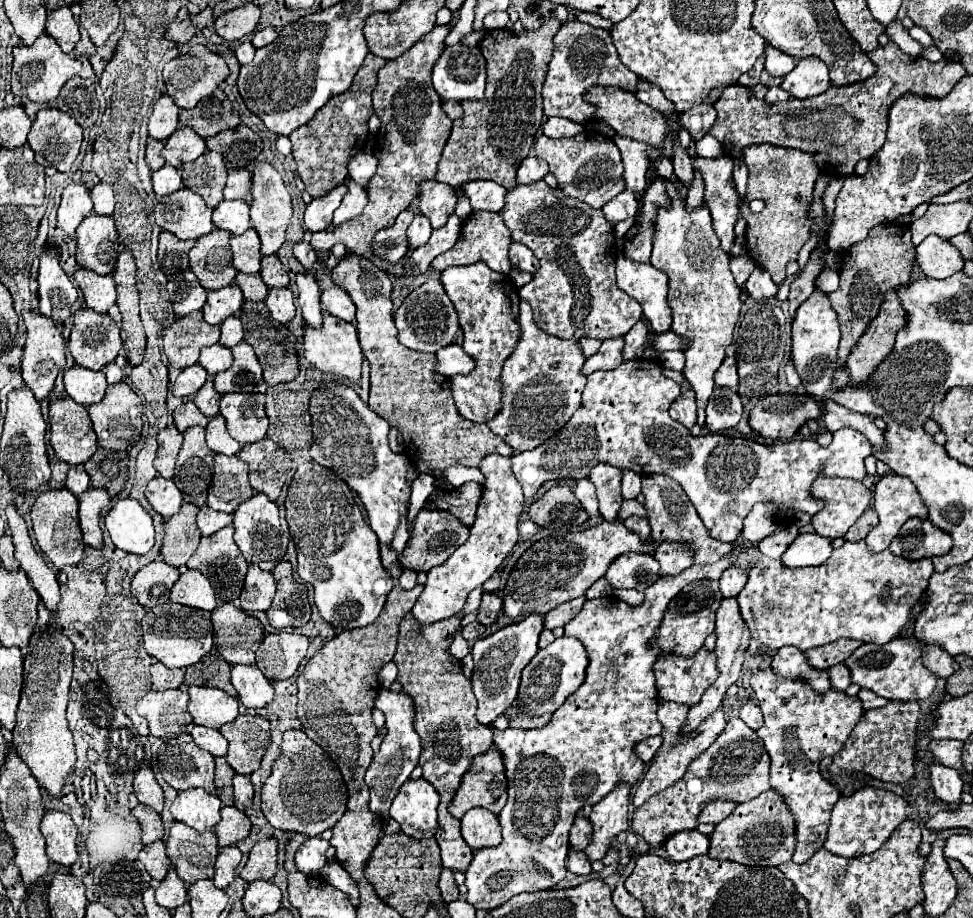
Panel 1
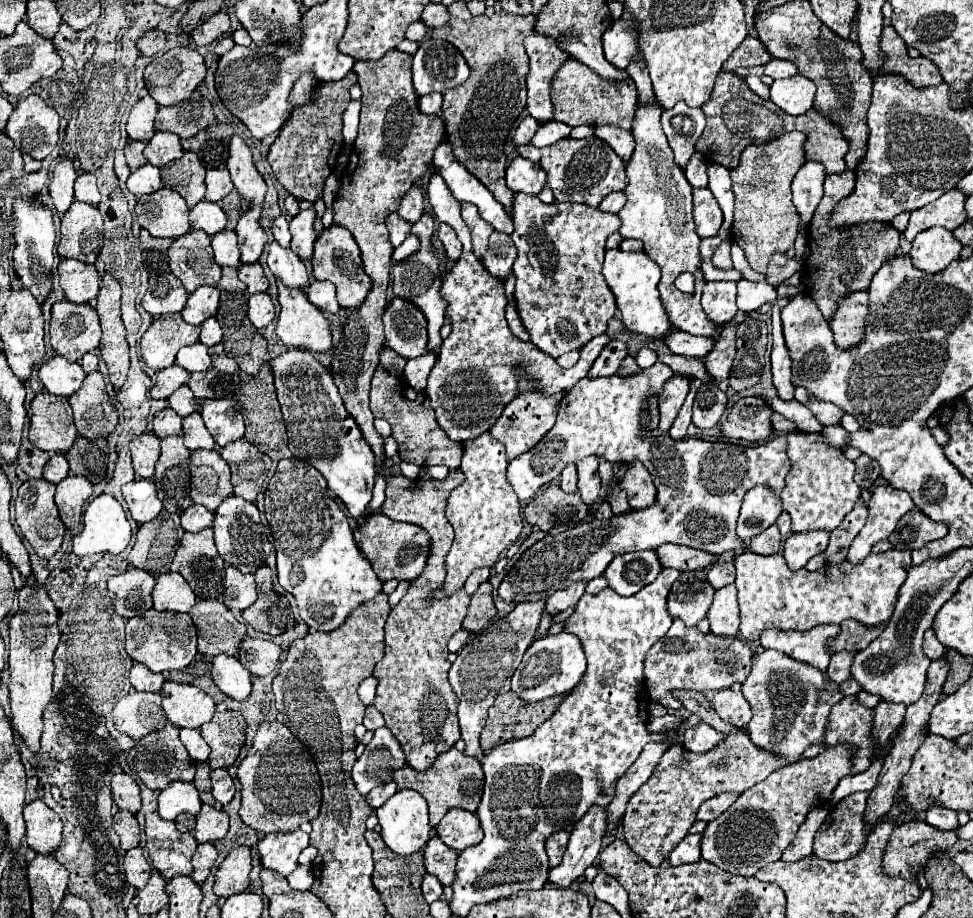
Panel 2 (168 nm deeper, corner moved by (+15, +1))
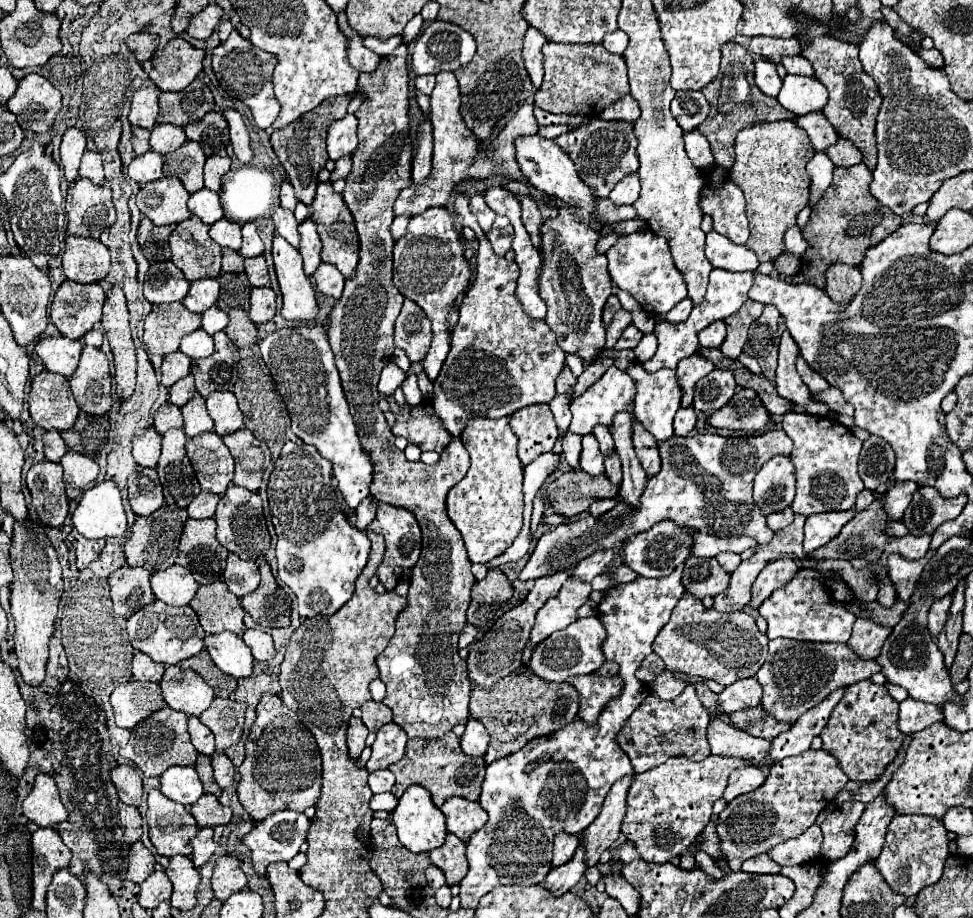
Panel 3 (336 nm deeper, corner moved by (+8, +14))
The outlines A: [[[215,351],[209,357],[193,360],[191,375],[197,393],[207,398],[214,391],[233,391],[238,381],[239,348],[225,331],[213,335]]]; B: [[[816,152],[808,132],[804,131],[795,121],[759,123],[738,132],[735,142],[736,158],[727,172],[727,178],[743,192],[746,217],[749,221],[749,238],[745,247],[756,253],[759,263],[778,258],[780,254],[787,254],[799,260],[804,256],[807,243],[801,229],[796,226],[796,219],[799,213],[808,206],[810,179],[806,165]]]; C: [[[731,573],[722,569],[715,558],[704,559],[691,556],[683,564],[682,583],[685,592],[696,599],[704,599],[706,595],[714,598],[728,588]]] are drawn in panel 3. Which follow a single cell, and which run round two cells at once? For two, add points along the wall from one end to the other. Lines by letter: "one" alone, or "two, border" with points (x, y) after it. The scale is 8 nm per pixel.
A: one
B: two, border (795, 225), (783, 234), (781, 253)
C: one

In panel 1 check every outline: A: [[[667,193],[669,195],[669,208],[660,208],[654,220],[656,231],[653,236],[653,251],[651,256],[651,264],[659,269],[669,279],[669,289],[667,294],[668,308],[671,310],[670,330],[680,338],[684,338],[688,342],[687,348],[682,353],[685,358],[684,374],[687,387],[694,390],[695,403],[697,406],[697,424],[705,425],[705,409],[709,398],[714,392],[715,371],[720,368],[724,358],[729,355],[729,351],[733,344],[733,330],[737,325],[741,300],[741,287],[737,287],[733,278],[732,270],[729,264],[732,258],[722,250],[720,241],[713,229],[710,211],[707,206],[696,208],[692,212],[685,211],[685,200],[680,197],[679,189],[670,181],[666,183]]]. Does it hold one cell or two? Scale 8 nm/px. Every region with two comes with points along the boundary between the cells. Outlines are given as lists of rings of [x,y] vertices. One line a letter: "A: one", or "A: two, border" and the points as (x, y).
A: one

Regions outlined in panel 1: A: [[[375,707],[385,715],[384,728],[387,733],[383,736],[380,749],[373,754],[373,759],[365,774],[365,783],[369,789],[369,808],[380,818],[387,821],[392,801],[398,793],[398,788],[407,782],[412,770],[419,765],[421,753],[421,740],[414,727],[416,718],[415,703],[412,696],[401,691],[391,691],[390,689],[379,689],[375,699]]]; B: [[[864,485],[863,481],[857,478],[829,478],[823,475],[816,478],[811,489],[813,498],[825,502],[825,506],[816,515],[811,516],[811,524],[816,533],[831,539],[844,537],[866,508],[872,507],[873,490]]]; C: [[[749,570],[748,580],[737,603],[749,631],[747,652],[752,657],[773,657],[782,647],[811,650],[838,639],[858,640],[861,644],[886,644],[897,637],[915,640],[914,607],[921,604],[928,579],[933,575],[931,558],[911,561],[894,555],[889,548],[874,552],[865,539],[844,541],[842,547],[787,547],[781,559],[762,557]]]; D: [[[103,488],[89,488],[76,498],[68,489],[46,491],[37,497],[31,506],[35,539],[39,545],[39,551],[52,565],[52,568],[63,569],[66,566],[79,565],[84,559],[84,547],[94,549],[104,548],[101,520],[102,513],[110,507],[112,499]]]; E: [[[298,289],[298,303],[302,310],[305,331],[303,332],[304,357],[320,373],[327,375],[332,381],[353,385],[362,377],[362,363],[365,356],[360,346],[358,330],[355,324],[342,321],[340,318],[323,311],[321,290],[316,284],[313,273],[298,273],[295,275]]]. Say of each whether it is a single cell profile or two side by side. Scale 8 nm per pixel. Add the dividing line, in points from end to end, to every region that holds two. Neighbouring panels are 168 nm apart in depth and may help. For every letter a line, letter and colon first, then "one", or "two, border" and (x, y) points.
A: one
B: one
C: two, border (832, 551), (826, 560), (817, 565), (790, 568), (784, 565), (781, 559)
D: two, border (77, 498), (79, 529), (85, 545)
E: two, border (323, 311), (322, 323), (319, 328), (305, 326)

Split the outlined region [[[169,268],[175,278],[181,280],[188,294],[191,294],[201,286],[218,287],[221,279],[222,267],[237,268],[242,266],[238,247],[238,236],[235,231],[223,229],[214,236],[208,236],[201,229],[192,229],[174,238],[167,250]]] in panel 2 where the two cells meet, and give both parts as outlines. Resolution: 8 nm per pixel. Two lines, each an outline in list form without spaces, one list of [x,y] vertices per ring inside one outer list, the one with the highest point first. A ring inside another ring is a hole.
[[[192,229],[174,238],[167,250],[171,273],[181,280],[188,294],[201,286],[218,287],[222,267],[215,263],[210,241],[206,232]]]
[[[223,229],[211,237],[211,249],[215,263],[220,267],[237,268],[242,266],[238,247],[238,236],[235,231]]]

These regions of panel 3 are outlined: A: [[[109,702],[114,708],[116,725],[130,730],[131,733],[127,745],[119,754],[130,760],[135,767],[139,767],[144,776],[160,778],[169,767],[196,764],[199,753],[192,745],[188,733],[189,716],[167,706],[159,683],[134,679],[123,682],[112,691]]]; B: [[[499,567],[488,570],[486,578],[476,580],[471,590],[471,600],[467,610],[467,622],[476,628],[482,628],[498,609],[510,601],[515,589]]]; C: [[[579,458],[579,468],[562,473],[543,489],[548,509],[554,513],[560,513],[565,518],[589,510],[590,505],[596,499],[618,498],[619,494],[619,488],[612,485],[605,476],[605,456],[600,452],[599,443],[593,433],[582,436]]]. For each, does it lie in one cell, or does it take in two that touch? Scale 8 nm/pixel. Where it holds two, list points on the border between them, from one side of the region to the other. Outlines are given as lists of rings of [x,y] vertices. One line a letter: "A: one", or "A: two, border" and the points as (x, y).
A: two, border (166, 706), (144, 717), (130, 730)
B: one
C: two, border (578, 468), (581, 468), (591, 476), (604, 476)

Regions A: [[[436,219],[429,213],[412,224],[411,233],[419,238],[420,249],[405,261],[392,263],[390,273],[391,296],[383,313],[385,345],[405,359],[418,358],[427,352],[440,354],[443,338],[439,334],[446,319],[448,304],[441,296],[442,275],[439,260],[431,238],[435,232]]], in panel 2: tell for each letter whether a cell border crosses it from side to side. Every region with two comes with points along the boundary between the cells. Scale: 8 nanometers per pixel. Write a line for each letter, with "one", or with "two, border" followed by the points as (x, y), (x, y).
A: two, border (391, 297), (400, 297), (410, 301), (424, 315), (427, 333), (426, 349), (428, 351)

